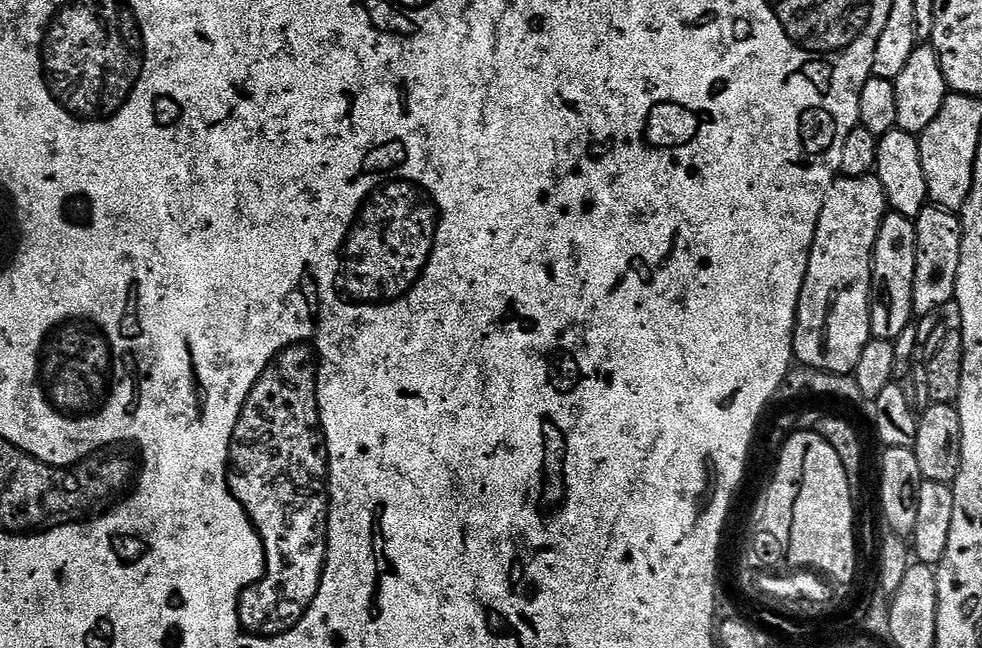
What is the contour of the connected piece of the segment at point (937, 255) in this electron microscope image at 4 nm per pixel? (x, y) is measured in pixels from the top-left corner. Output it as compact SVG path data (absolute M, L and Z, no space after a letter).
M926 206L915 217L918 234L918 254L914 266L914 290L912 311L917 317L931 312L939 313L940 308L951 305L956 299L958 266L962 258L964 225L955 211L939 206Z

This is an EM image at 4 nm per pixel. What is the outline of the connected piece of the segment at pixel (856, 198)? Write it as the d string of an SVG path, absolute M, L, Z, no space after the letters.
M875 174L841 175L826 194L826 202L822 206L818 230L810 250L808 273L800 295L796 332L792 335L792 351L801 365L818 372L833 372L839 376L855 373L858 358L862 358L862 350L872 339L872 251L876 245L878 230L888 211L884 187Z

